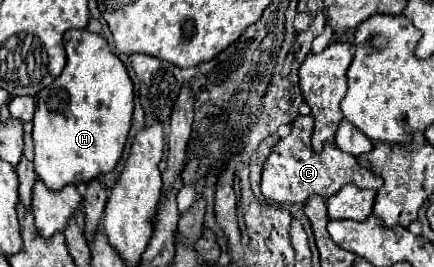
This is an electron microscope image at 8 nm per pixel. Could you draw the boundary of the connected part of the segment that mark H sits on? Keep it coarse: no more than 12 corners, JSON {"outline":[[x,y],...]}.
{"outline":[[63,35],[37,95],[35,173],[53,191],[111,173],[133,83],[101,35]]}

